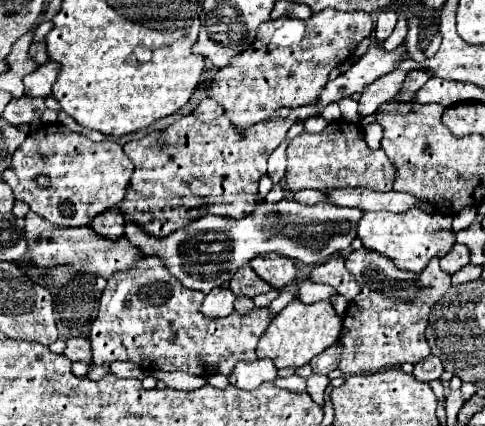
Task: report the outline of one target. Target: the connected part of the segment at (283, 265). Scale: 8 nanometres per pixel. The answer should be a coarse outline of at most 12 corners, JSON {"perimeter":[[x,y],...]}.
{"perimeter":[[284,255],[254,257],[250,267],[274,289],[294,281],[296,267]]}

